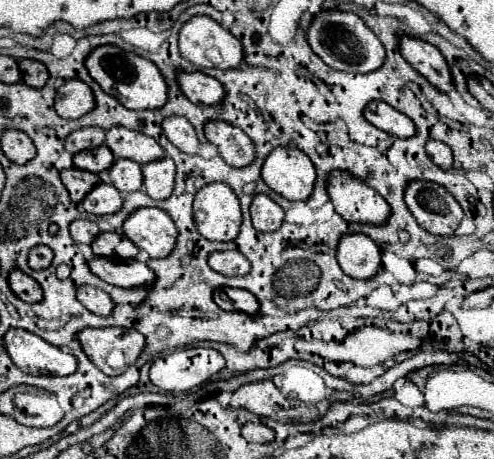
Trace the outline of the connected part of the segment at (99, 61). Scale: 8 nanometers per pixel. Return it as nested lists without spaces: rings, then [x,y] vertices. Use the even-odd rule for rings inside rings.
[[[101,45],[87,55],[85,67],[105,93],[119,99],[119,103],[127,109],[153,109],[165,105],[167,101],[167,85],[157,65],[141,55],[127,53],[115,45]]]

